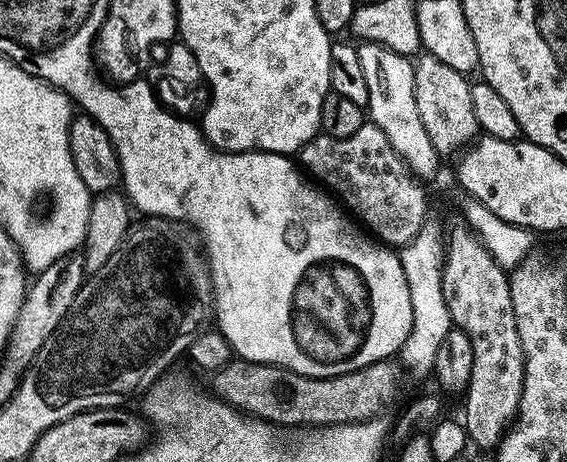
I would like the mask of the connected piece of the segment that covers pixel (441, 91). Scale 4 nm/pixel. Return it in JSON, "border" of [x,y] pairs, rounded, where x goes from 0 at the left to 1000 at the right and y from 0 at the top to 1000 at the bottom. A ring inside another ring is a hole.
{"border":[[[750,115],[743,121],[730,139],[732,221],[757,305],[774,338],[787,340],[804,325],[806,331],[822,320],[843,294],[845,277],[832,234],[832,182],[815,156],[783,141],[764,119]]]}

